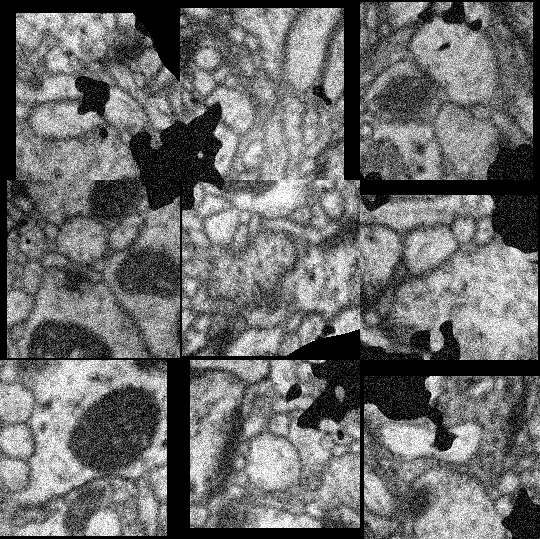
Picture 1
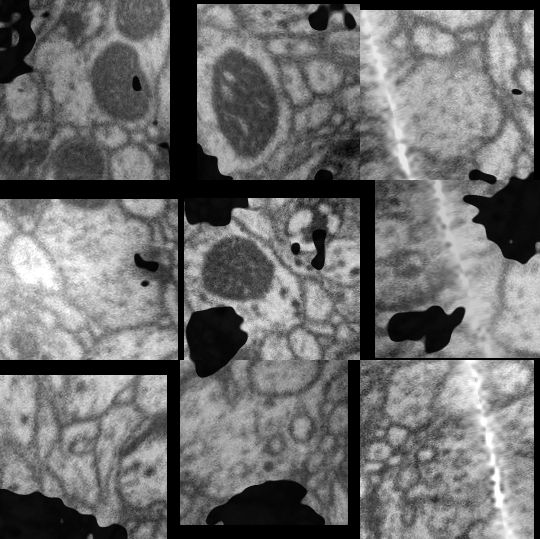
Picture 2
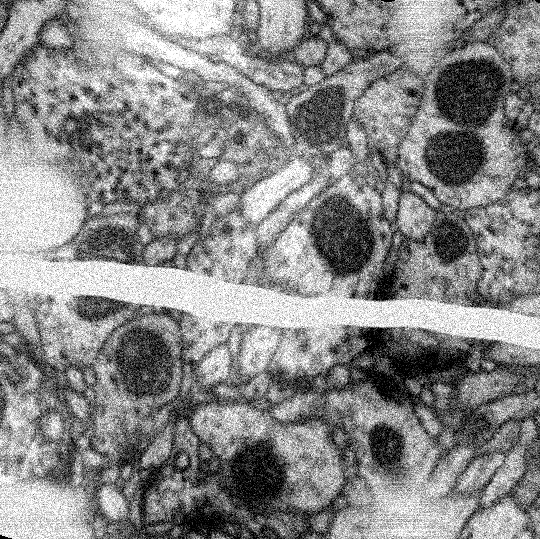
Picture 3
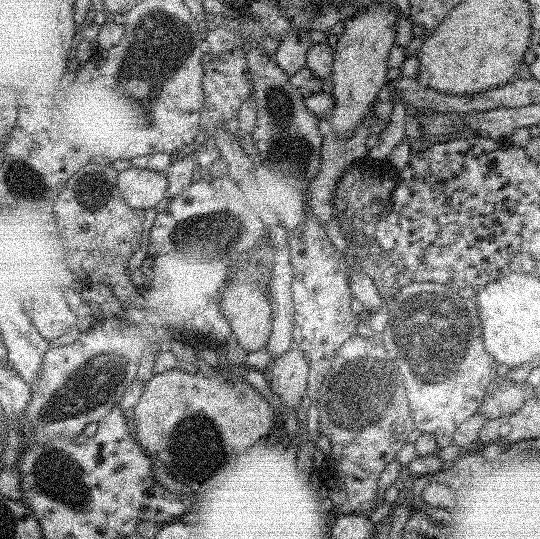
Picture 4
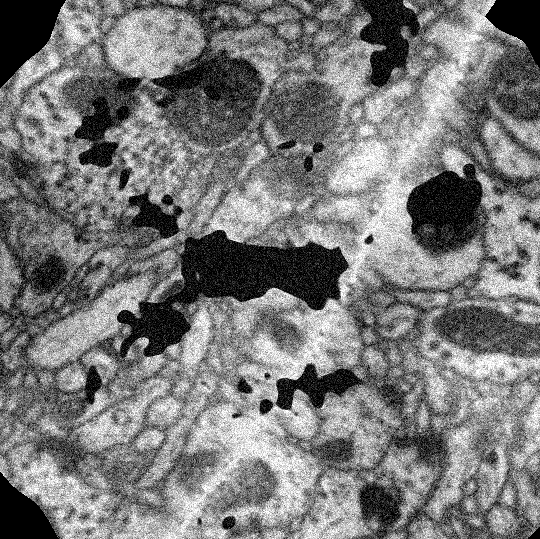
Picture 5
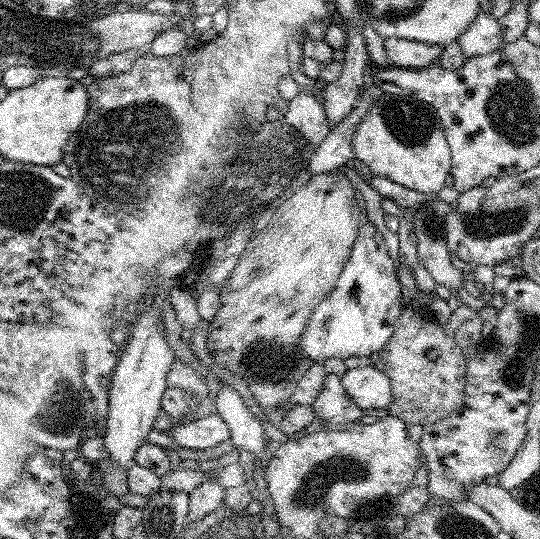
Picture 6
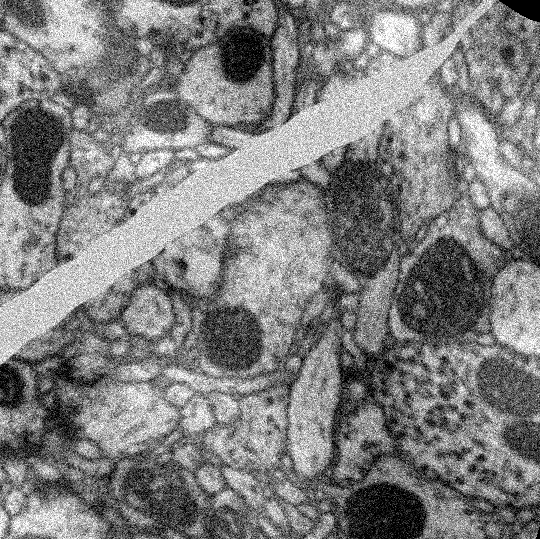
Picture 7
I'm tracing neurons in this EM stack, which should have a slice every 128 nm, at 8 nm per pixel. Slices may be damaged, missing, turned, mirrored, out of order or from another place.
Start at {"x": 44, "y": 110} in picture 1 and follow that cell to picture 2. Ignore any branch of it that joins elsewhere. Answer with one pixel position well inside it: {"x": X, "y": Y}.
{"x": 31, "y": 267}

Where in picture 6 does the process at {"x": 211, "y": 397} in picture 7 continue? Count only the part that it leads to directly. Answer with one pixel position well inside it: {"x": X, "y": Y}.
{"x": 208, "y": 432}

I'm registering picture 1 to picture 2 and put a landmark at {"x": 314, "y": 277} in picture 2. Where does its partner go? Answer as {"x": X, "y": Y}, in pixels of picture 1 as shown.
{"x": 57, "y": 504}

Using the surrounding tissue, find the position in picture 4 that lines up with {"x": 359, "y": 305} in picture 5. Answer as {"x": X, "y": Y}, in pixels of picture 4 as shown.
{"x": 182, "y": 337}

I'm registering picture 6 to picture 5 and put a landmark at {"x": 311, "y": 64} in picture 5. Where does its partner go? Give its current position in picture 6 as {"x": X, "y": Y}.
{"x": 217, "y": 61}

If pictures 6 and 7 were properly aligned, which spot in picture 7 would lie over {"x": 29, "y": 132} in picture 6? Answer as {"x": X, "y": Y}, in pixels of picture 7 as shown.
{"x": 524, "y": 326}

